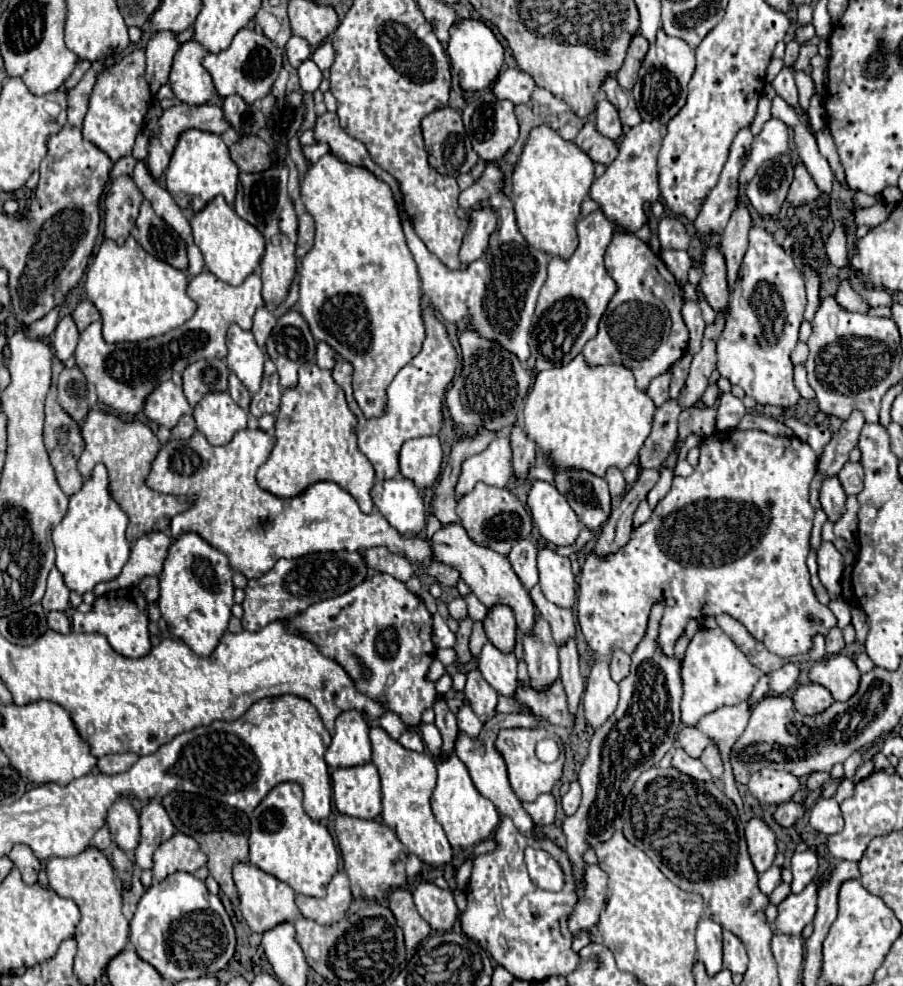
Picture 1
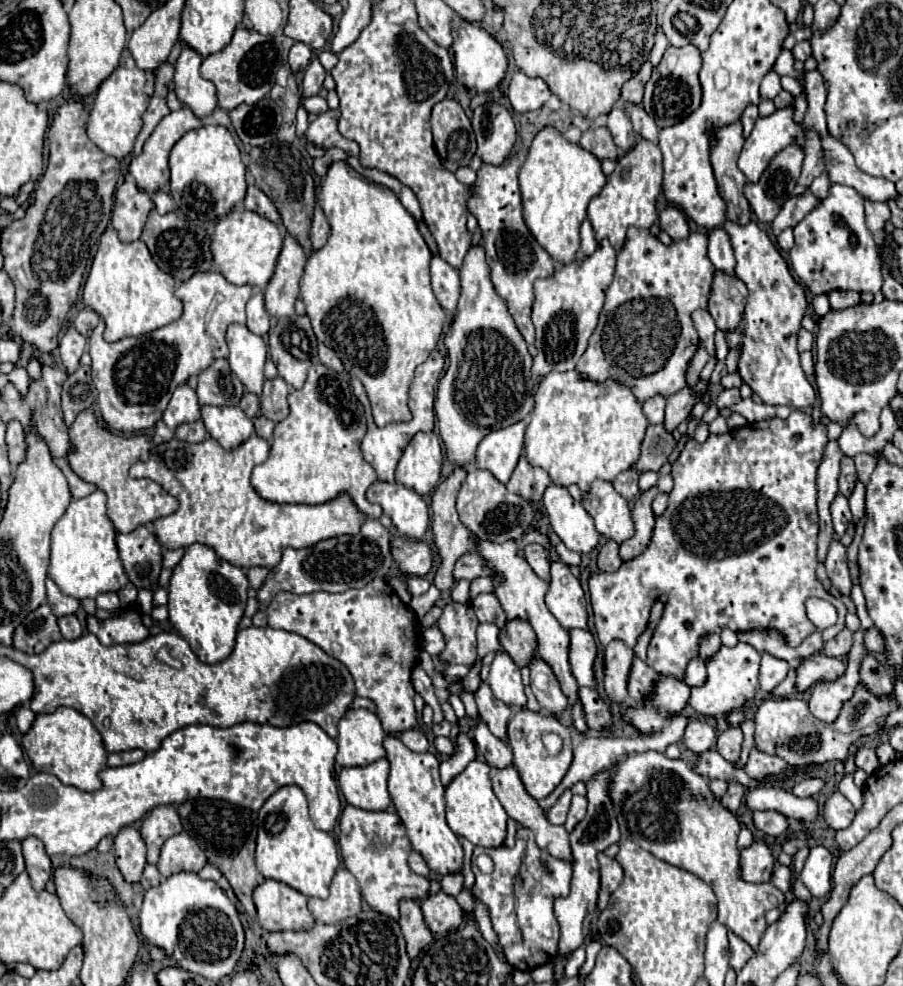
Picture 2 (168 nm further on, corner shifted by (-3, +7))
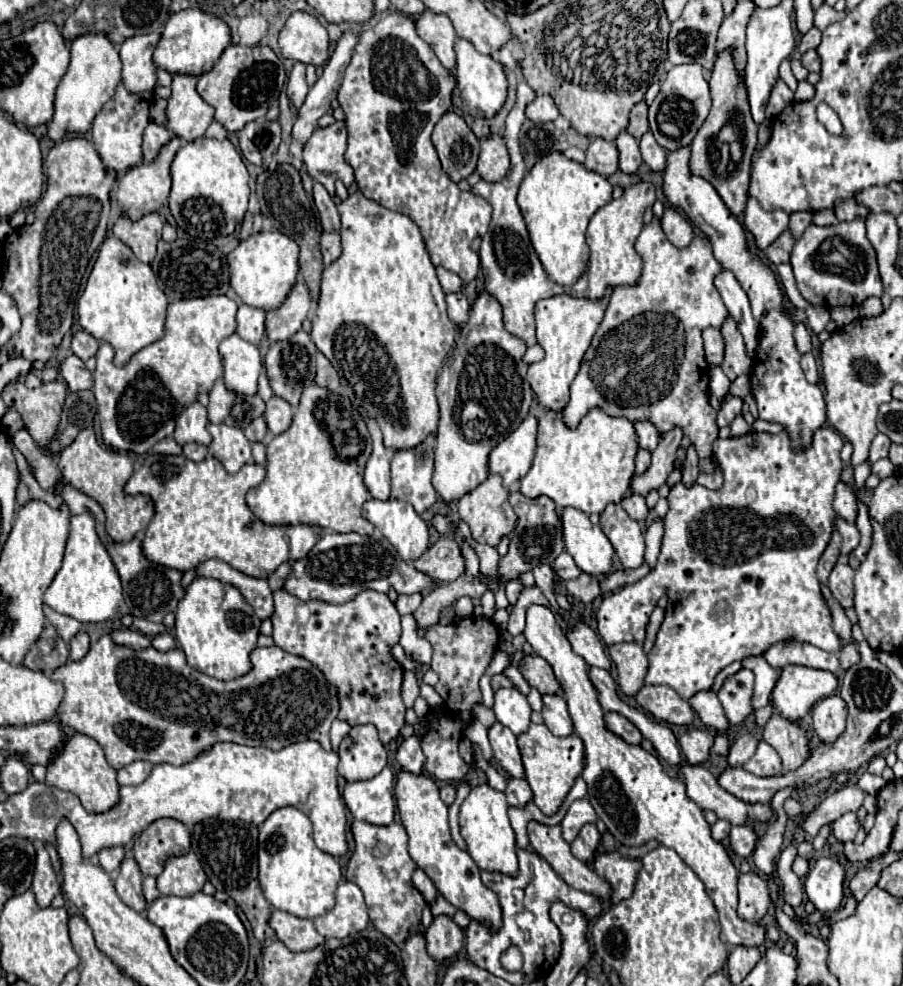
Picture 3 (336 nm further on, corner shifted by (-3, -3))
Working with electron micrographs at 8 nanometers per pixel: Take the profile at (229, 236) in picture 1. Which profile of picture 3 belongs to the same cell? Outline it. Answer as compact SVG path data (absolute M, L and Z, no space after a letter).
M260 231L248 237L228 253L232 289L250 307L260 307L264 311L278 309L298 281L298 251L300 247L296 241L280 231Z

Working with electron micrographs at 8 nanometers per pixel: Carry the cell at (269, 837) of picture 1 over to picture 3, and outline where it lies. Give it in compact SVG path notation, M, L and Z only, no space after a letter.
M282 807L262 823L258 837L258 879L264 897L274 909L306 919L324 915L334 907L340 877L338 861L314 845L312 823L300 809Z

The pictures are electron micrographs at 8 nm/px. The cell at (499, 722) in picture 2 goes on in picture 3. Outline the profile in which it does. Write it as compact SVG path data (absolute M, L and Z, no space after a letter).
M496 723L488 731L488 737L490 737L490 745L494 749L494 759L502 767L502 771L508 777L522 779L524 777L524 765L522 765L522 757L520 757L514 733L510 733L510 729L506 729L504 725Z

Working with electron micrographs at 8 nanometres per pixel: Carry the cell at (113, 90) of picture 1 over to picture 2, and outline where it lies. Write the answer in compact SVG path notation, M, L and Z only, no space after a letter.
M124 49L118 69L98 87L90 119L88 119L88 137L108 155L122 159L132 153L136 135L142 129L142 115L148 107L148 99L154 91L154 73L138 69L130 51Z

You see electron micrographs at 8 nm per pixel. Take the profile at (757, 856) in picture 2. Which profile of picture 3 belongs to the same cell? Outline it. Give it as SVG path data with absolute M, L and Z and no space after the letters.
M756 873L738 877L738 899L738 917L750 923L760 923L772 903L766 881Z

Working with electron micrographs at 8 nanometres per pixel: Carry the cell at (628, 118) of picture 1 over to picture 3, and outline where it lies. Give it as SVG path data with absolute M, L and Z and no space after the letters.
M648 131L642 139L640 139L640 151L644 157L644 163L656 171L662 173L666 169L666 151L654 141L654 135Z

